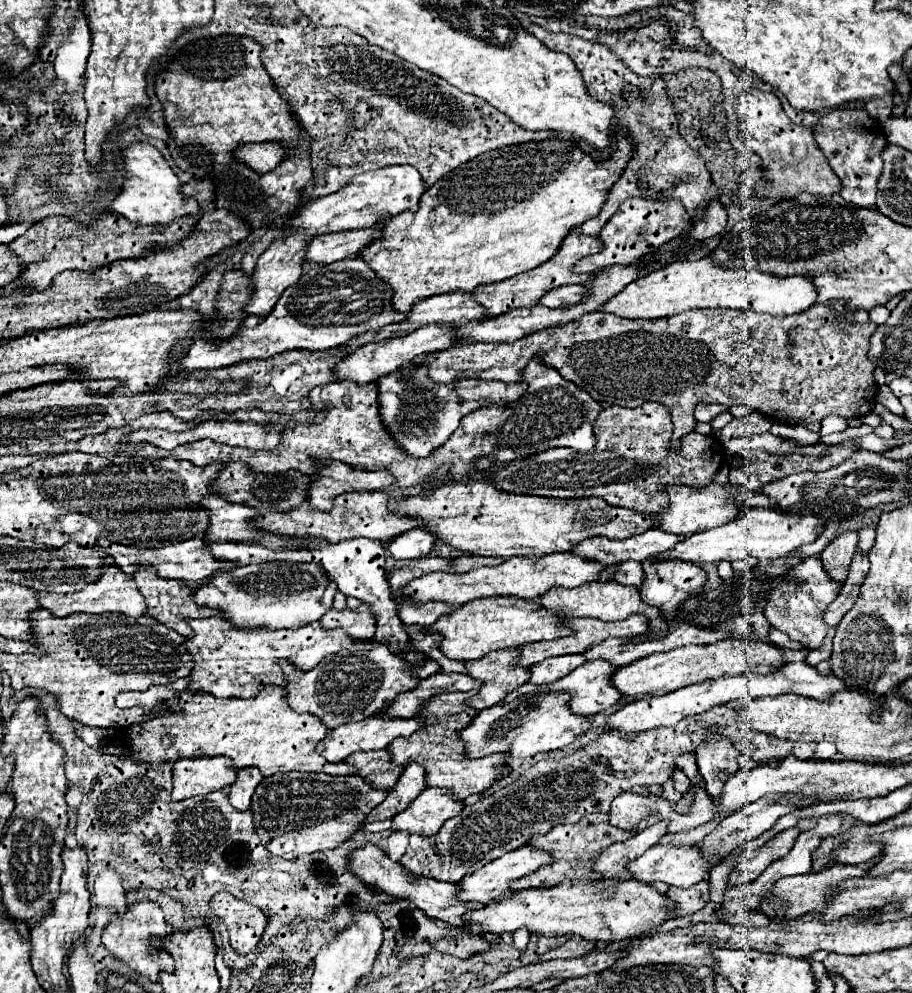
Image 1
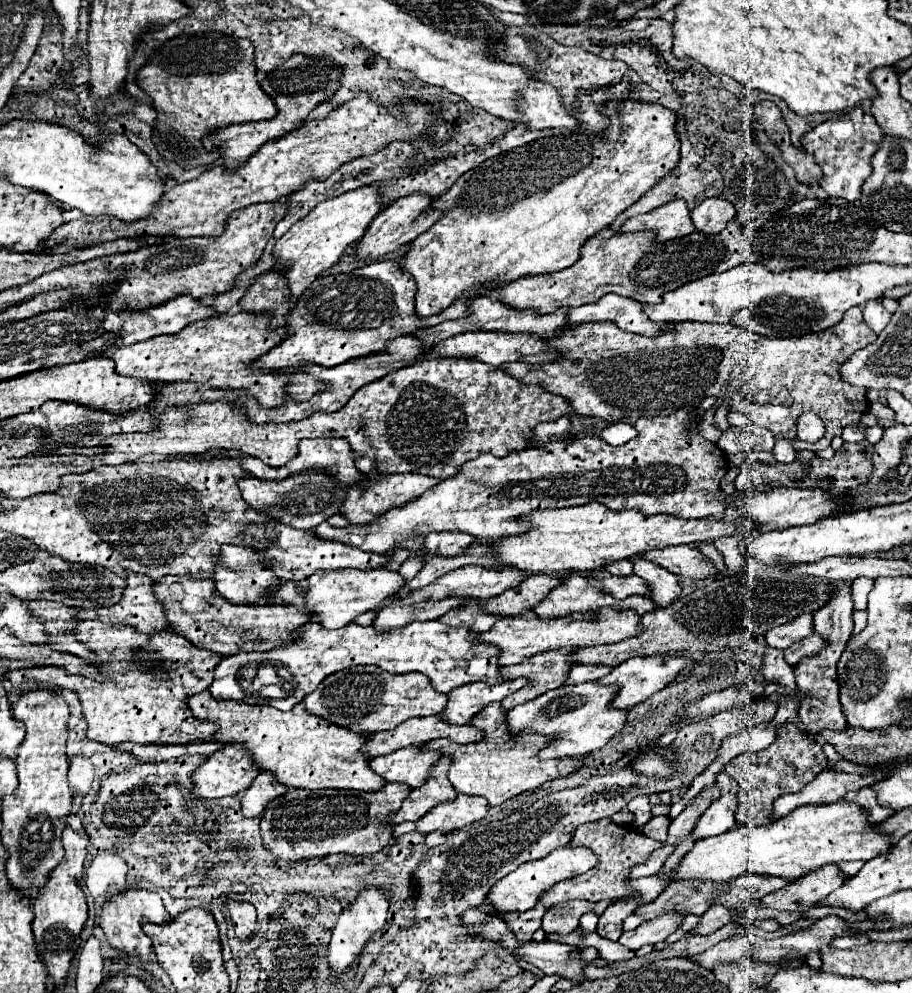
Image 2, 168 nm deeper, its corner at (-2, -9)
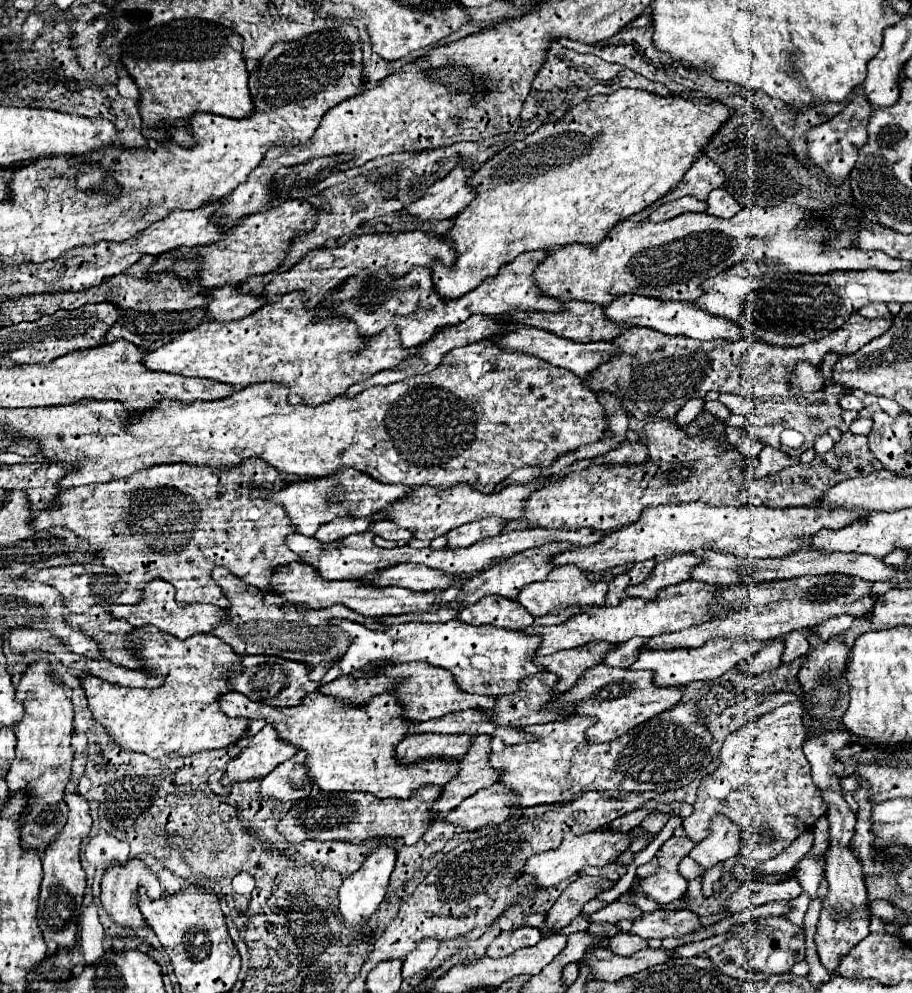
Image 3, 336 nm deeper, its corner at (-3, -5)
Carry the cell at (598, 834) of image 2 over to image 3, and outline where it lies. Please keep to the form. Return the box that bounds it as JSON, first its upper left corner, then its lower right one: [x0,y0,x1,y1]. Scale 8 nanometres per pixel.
[631,836,695,904]

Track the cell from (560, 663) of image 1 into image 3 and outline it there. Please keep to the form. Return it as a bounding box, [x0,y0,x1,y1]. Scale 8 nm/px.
[603,638,647,668]

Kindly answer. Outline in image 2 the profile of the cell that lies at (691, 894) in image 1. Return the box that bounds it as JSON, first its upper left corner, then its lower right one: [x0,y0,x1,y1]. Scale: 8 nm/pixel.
[618,910,684,950]

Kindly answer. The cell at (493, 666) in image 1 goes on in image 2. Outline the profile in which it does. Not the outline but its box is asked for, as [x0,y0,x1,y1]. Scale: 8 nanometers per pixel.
[500,648,578,710]

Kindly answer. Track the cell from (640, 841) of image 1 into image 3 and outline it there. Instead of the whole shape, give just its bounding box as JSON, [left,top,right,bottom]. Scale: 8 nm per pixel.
[683,700,827,862]

